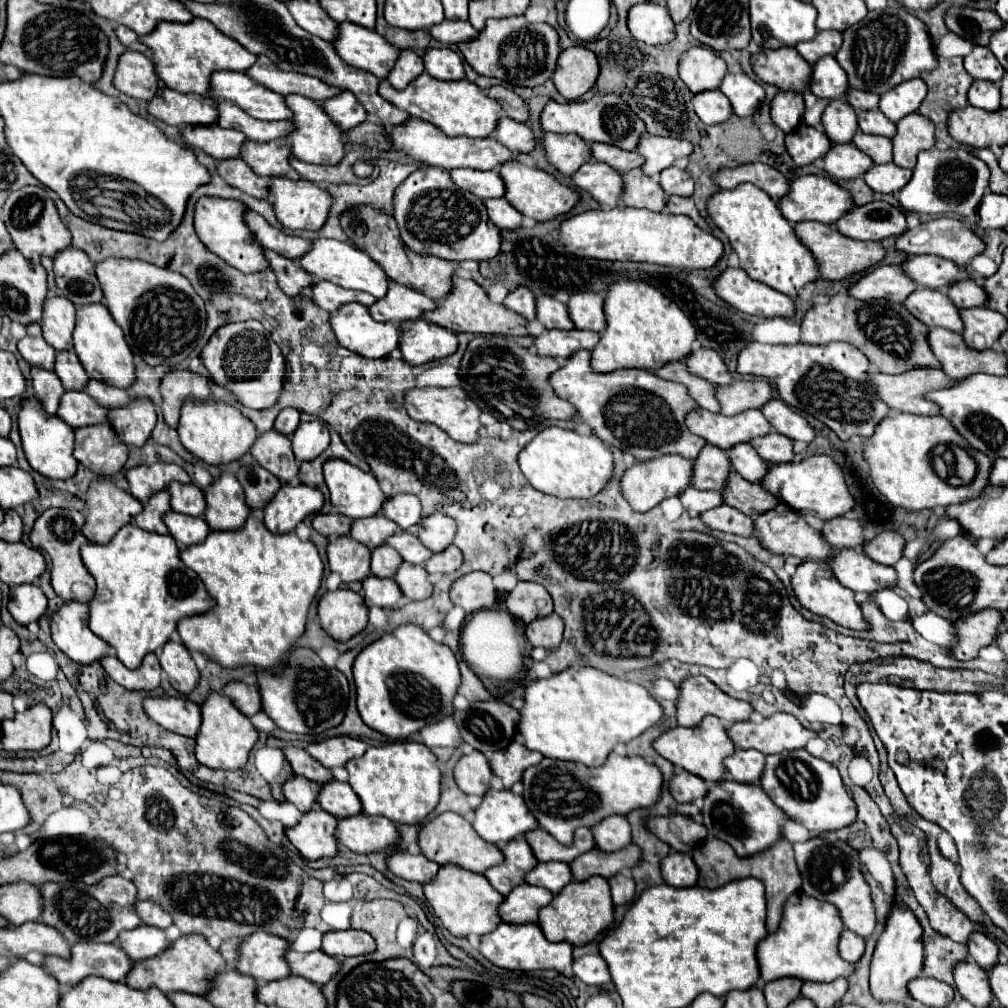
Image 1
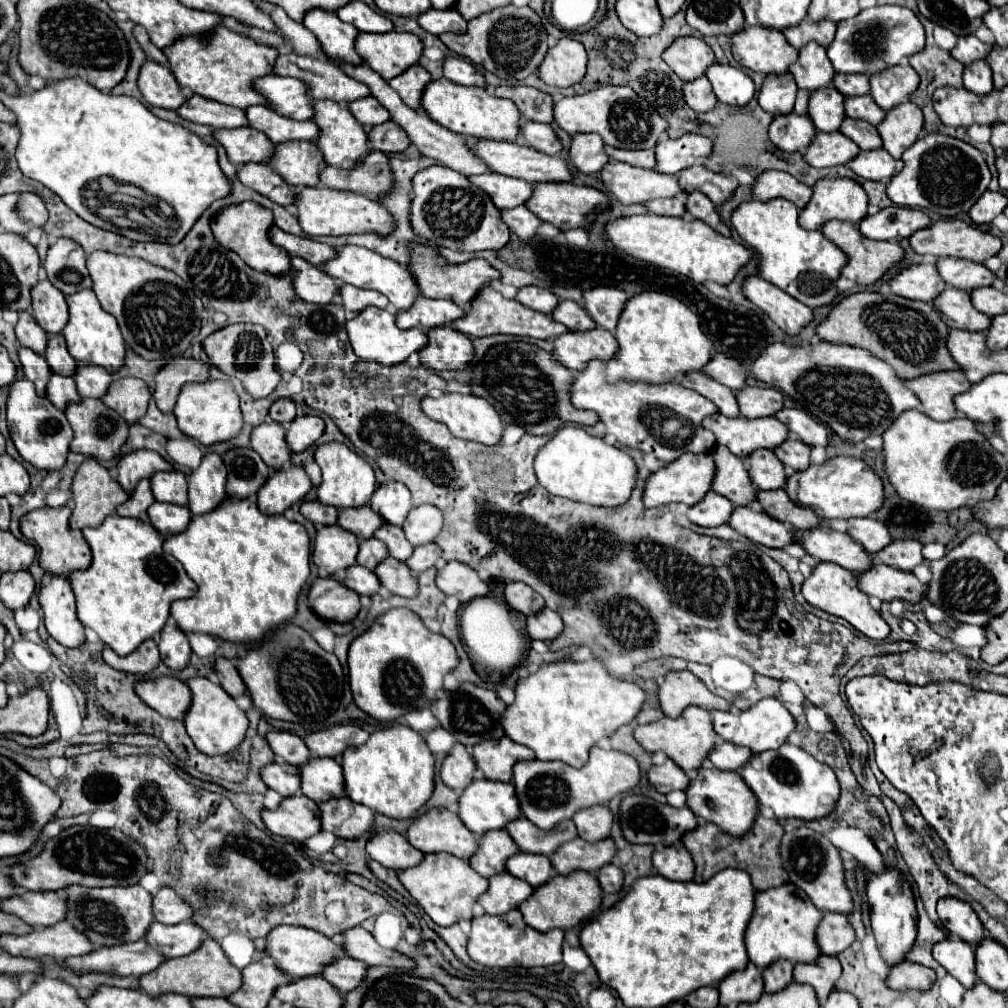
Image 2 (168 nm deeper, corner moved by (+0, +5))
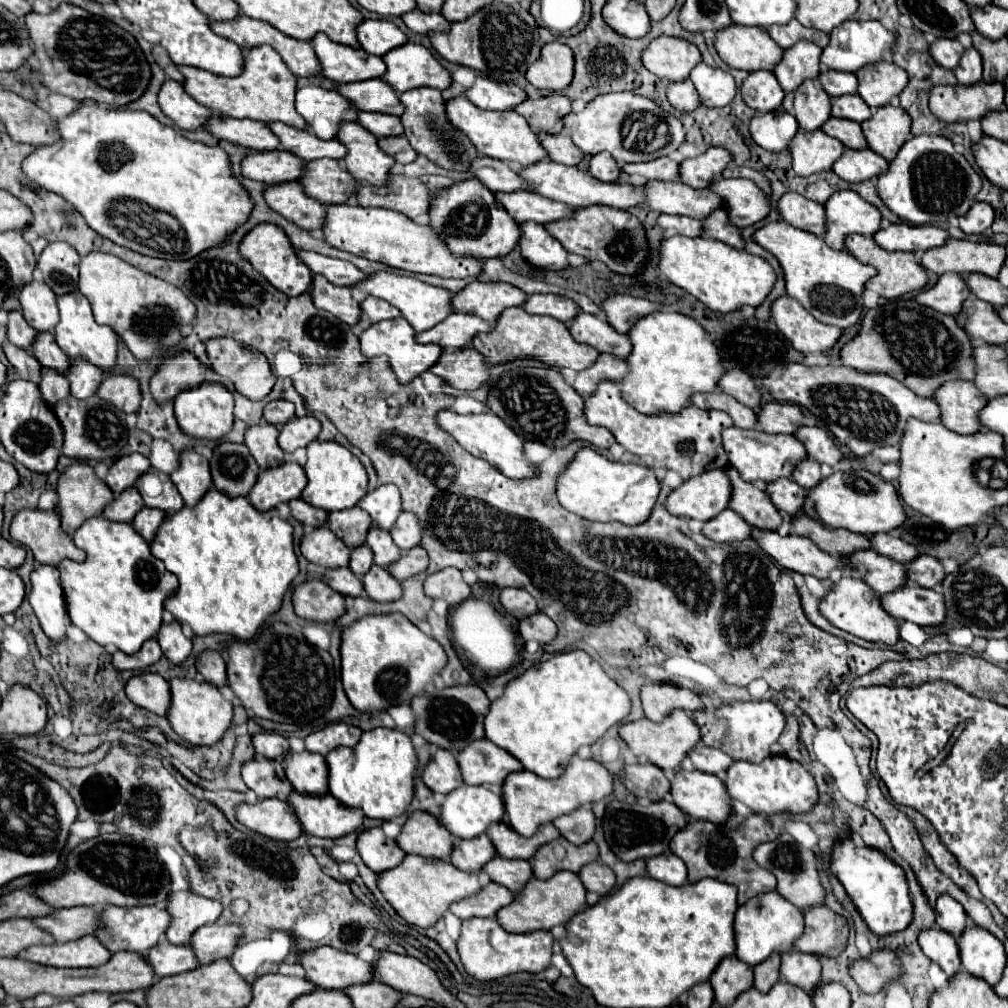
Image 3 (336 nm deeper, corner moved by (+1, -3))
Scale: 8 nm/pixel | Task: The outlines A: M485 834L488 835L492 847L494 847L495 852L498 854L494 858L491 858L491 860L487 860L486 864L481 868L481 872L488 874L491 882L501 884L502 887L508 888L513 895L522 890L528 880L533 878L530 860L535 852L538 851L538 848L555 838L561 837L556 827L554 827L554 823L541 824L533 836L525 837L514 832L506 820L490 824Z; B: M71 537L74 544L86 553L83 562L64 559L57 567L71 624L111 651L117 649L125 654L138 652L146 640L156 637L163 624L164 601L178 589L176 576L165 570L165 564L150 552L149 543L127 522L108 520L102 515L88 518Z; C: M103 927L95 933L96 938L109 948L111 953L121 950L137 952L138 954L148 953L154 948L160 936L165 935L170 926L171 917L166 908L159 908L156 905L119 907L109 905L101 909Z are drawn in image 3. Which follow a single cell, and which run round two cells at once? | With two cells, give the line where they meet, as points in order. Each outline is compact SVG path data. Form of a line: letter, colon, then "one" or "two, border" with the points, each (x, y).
A: two, border (498, 855), (507, 858), (527, 859), (529, 861)
B: one
C: one

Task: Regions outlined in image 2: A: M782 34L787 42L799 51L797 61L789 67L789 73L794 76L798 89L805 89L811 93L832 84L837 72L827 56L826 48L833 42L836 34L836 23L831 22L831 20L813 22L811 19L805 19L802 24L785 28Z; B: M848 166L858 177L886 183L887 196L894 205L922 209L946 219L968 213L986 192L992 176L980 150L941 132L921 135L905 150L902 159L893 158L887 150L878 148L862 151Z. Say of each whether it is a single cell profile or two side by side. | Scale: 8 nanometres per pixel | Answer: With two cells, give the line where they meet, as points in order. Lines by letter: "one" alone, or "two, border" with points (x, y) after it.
A: two, border (825, 48), (814, 41), (810, 41), (799, 51)
B: two, border (902, 158), (902, 167), (886, 183)

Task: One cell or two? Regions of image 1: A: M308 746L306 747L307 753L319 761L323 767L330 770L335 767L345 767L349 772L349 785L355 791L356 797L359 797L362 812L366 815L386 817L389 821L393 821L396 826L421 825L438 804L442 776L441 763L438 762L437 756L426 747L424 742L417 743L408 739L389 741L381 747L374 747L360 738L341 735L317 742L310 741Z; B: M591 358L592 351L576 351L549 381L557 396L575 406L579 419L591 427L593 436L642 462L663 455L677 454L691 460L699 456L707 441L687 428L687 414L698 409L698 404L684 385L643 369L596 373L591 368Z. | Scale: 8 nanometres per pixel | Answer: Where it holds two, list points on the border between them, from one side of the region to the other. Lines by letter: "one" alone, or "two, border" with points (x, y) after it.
A: two, border (369, 745), (359, 756), (351, 758), (343, 766)
B: one

